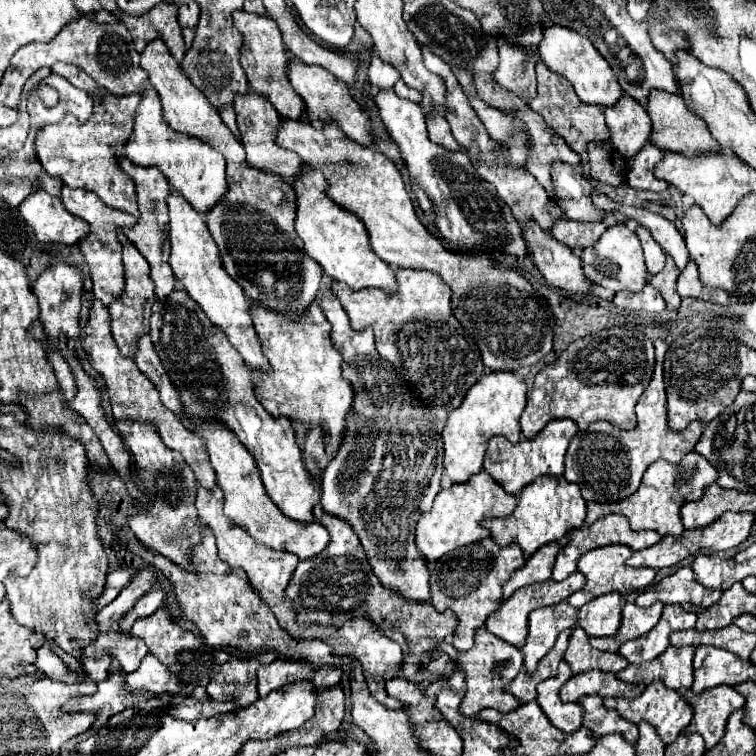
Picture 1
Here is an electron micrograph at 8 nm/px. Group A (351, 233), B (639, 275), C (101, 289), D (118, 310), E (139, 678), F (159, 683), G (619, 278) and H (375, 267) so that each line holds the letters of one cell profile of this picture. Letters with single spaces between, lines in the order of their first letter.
A H
B G
C
D
E F

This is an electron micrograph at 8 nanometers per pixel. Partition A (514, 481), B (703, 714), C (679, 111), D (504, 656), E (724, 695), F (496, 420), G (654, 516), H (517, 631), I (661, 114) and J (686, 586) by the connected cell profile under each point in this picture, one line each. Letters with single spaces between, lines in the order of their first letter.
A
B E
C I
D
F
G
H
J

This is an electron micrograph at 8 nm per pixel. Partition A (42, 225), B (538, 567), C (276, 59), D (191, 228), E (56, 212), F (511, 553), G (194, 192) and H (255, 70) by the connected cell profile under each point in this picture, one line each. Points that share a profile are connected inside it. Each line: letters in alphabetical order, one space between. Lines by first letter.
A E
B
C H
D
F
G

